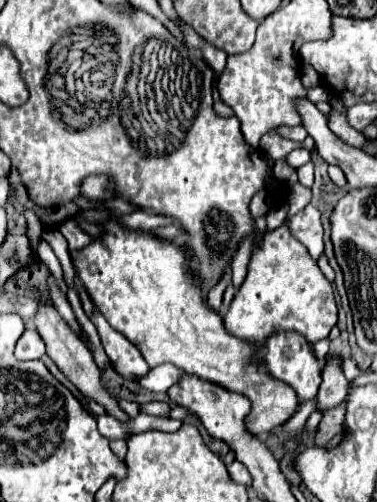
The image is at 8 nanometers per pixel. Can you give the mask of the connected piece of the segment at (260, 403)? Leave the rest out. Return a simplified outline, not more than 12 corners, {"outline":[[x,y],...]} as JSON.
{"outline":[[108,232],[70,252],[108,324],[252,402],[252,436],[298,408],[184,272],[186,250]]}

